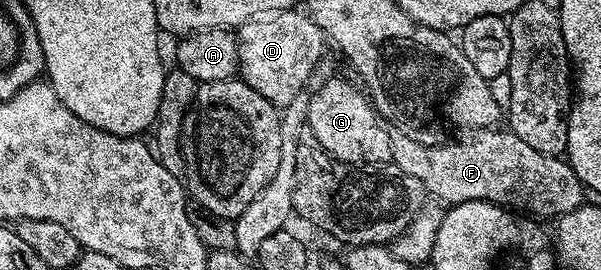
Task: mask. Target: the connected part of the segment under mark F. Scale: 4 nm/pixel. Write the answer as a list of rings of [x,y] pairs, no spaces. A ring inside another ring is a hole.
[[[395,132],[390,139],[390,161],[397,172],[412,175],[431,198],[439,197],[447,206],[490,201],[538,219],[557,219],[584,203],[583,183],[572,171],[570,162],[561,156],[549,157],[533,150],[515,133],[496,134],[494,149],[486,145],[454,144],[424,145]]]

